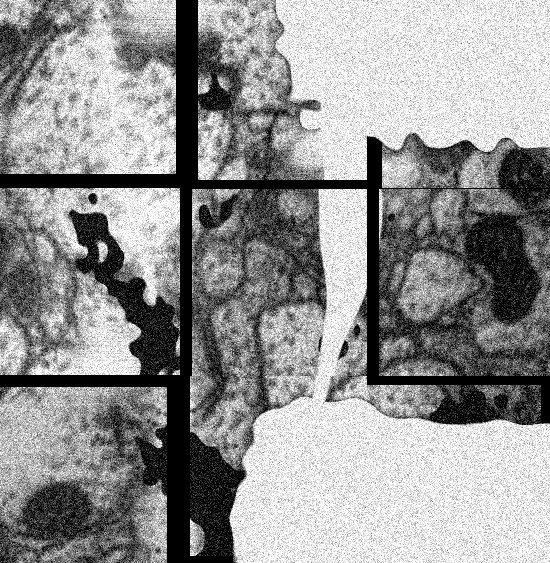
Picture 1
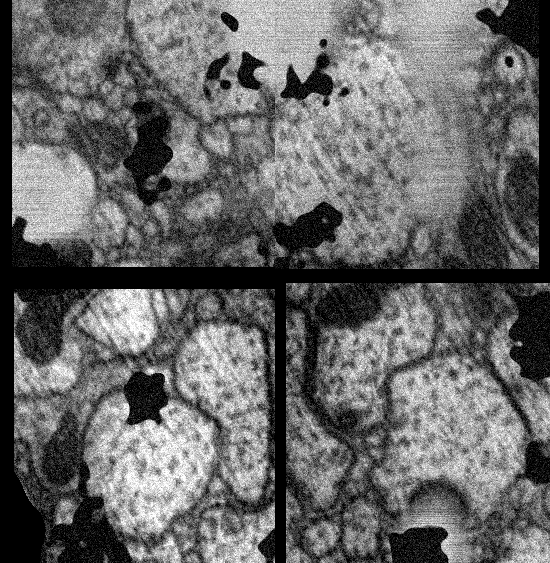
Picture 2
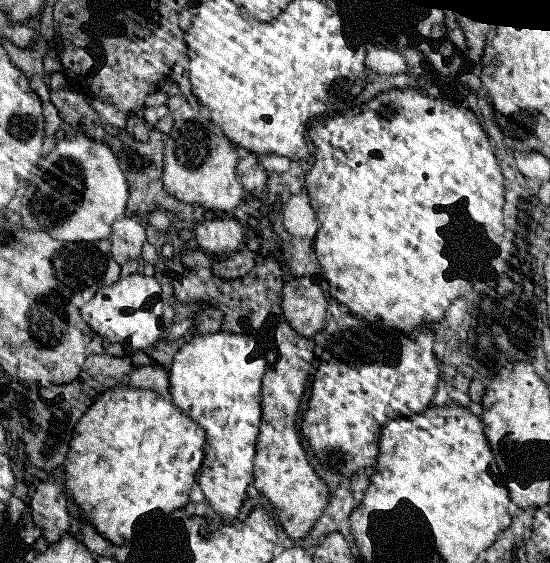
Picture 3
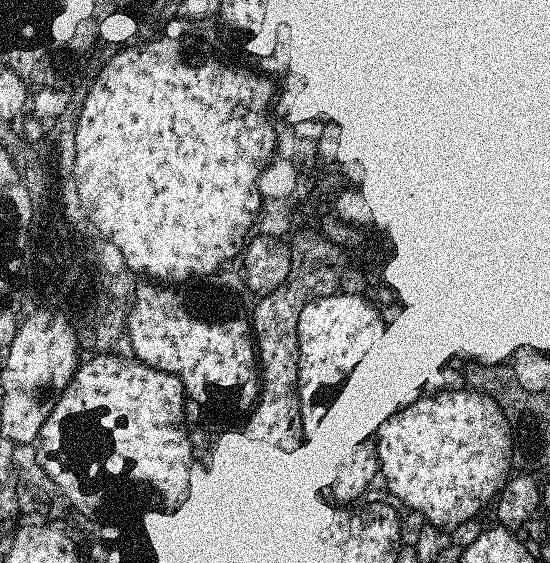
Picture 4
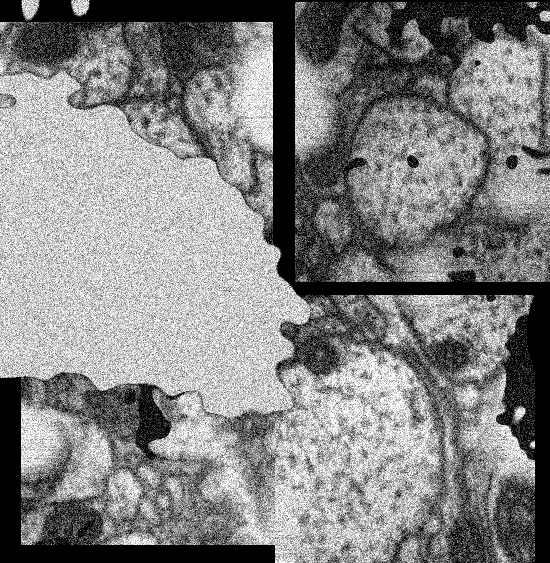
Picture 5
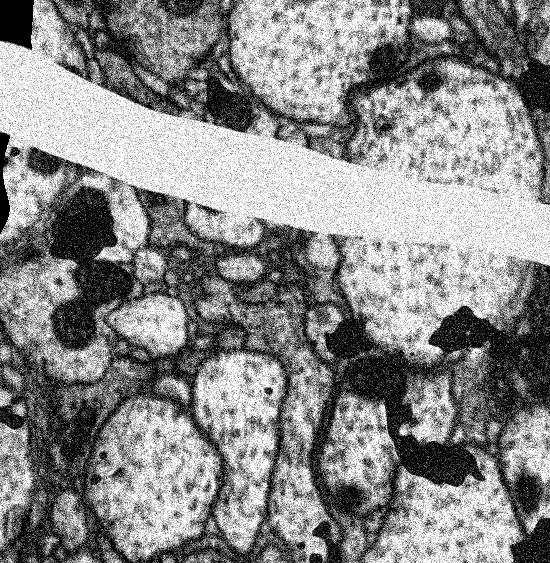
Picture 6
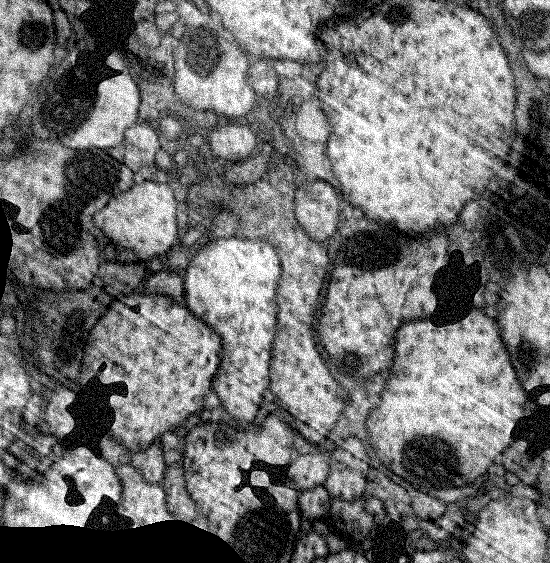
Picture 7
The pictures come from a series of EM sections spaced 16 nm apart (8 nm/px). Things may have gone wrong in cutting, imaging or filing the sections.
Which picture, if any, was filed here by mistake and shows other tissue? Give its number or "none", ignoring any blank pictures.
none

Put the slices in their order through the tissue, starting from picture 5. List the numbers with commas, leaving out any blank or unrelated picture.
5, 2, 1, 4, 7, 3, 6

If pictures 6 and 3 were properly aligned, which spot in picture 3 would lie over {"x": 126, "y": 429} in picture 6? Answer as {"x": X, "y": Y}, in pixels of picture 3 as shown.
{"x": 103, "y": 421}

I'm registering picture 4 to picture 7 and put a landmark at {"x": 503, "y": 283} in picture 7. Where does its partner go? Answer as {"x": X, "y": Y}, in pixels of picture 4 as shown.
{"x": 77, "y": 326}

